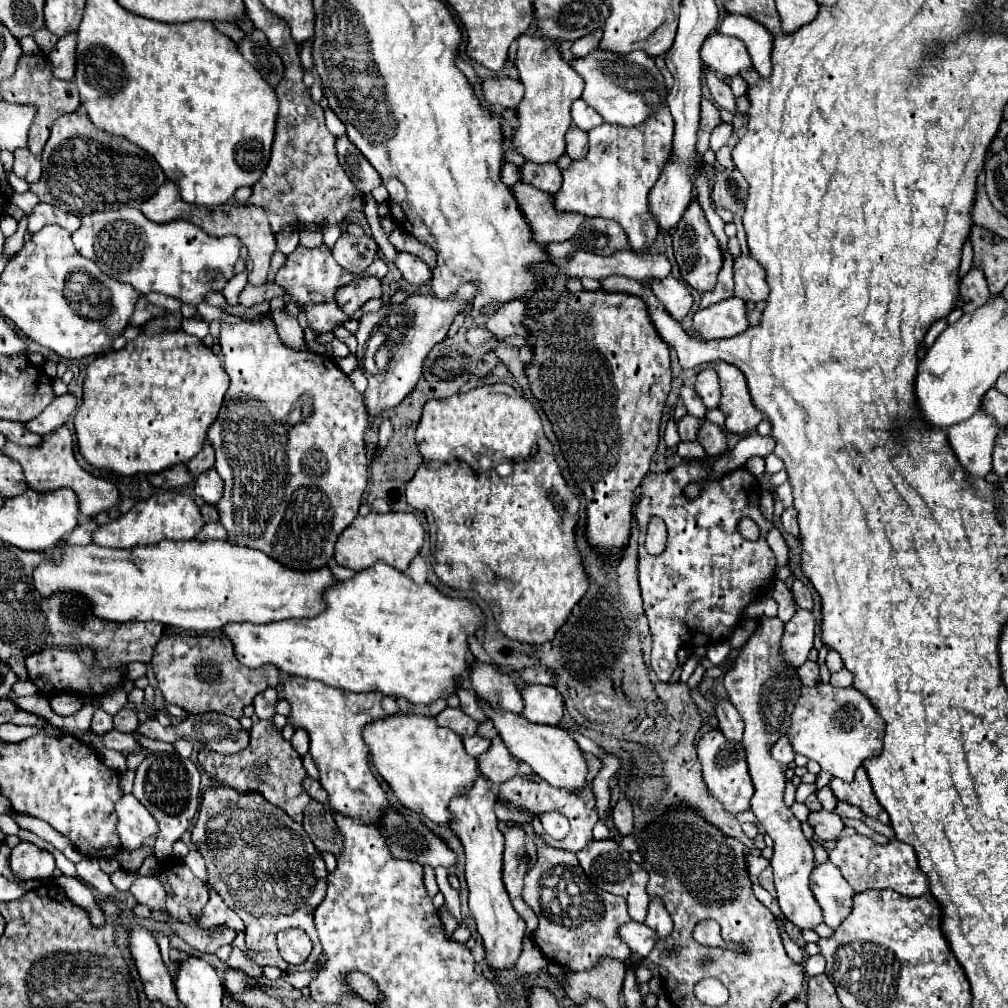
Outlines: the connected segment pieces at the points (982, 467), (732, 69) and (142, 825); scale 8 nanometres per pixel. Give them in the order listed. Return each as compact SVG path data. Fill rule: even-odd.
M979 408L969 420L947 428L953 452L965 470L975 476L987 476L993 470L993 448L1001 432L999 422Z
M721 32L711 34L701 46L701 60L713 72L723 78L731 78L745 68L751 68L749 54L745 44L733 36L725 36Z
M123 794L115 804L115 812L119 816L117 830L123 848L135 850L139 844L143 844L145 838L157 834L155 818L133 794Z

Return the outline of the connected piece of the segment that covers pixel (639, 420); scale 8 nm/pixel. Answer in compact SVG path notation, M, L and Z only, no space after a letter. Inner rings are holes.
M623 292L565 294L551 308L531 314L525 330L533 338L533 364L527 368L527 378L553 424L571 476L585 494L589 542L603 558L619 556L631 536L635 490L649 472L651 456L659 442L661 412L671 390L669 346L649 320L645 302ZM583 314L591 314L591 326L583 324Z

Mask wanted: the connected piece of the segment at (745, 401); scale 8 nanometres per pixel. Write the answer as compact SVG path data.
M717 362L715 370L721 380L719 408L727 418L725 428L733 434L745 434L755 430L757 424L763 420L763 412L757 410L751 400L745 374L725 362Z

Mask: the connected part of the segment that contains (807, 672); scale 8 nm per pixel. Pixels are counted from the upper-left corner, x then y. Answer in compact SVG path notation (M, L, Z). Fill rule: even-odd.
M805 662L803 666L799 666L799 678L803 682L803 686L815 686L819 684L819 666L815 662Z

